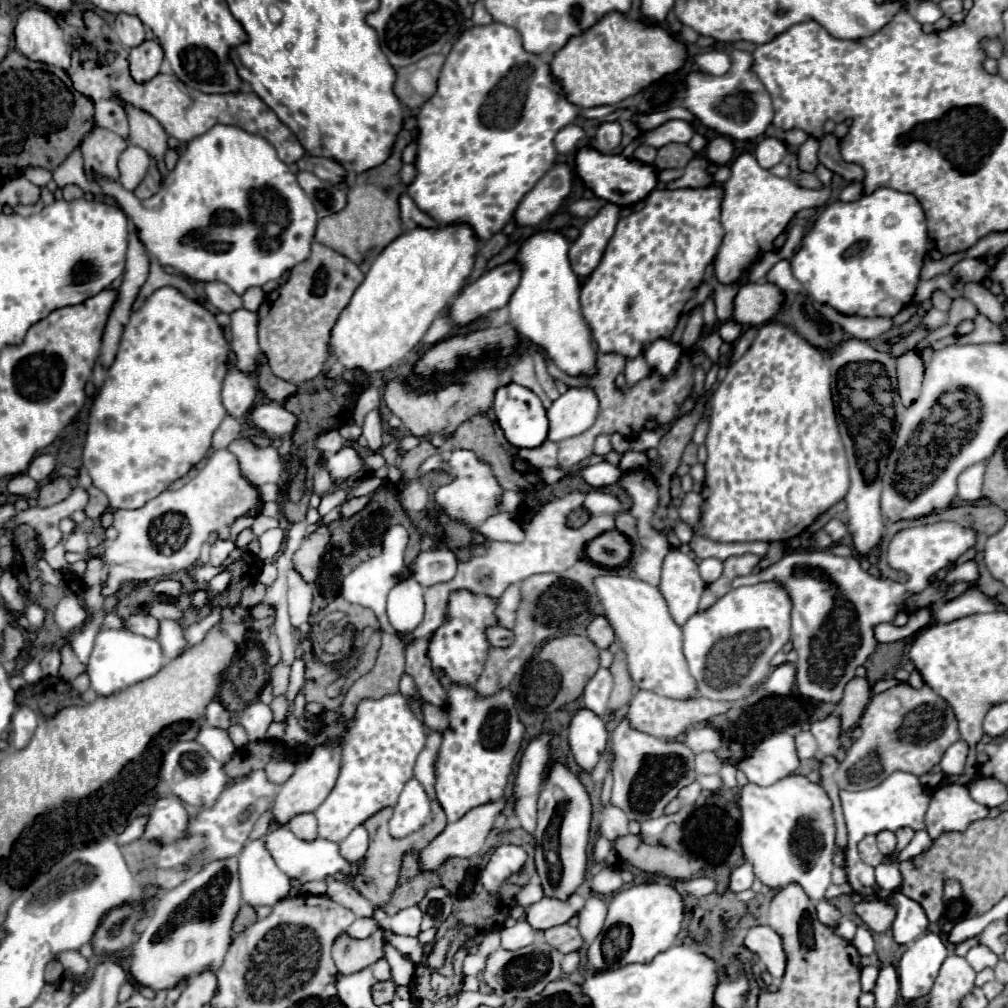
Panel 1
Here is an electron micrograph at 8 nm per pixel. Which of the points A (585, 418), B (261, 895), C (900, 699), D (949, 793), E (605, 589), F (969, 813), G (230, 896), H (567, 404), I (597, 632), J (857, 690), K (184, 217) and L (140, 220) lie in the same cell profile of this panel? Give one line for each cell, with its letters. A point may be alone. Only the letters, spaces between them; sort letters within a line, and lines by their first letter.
A H
B
C
D F
E
G
I
J
K L

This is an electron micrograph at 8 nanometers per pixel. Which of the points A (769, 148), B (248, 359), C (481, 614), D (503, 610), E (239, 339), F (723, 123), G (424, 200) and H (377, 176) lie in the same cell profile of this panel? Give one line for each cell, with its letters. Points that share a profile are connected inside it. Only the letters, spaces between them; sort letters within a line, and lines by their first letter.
A
B E
C
D
F
G
H

